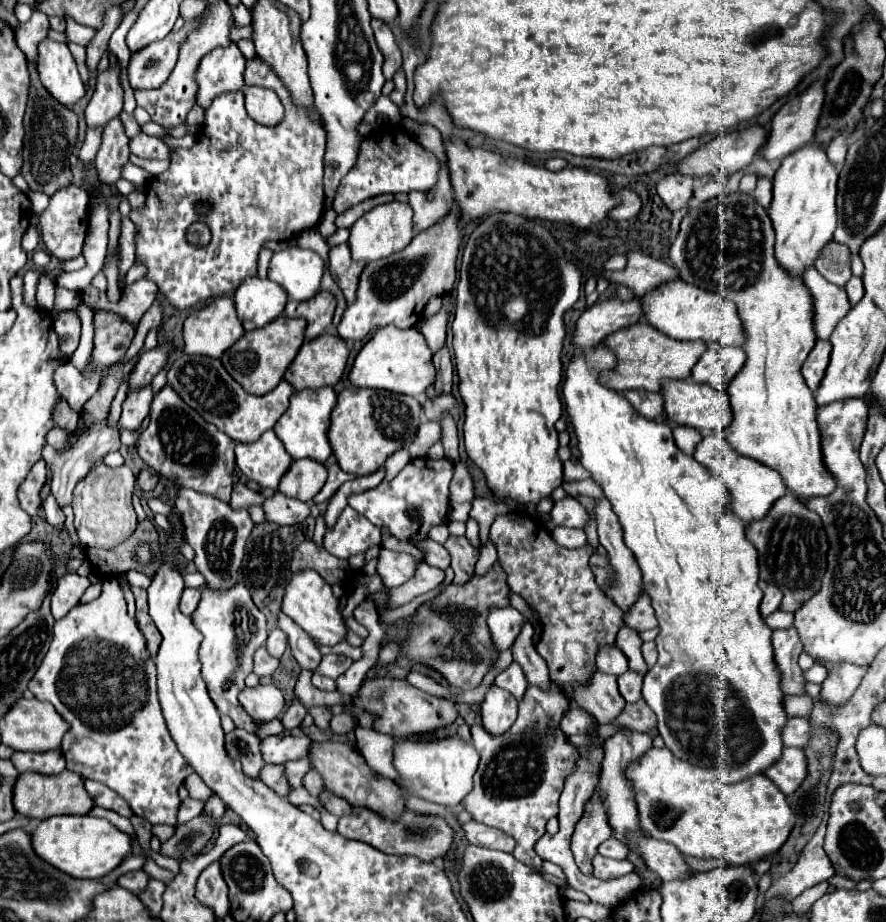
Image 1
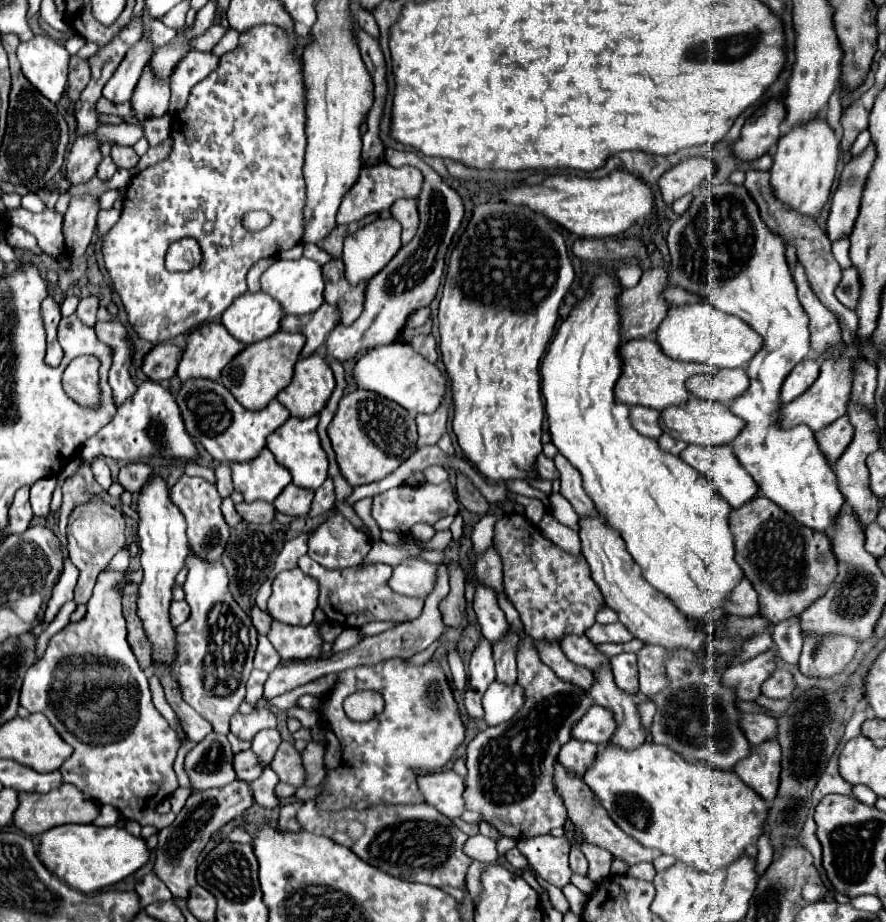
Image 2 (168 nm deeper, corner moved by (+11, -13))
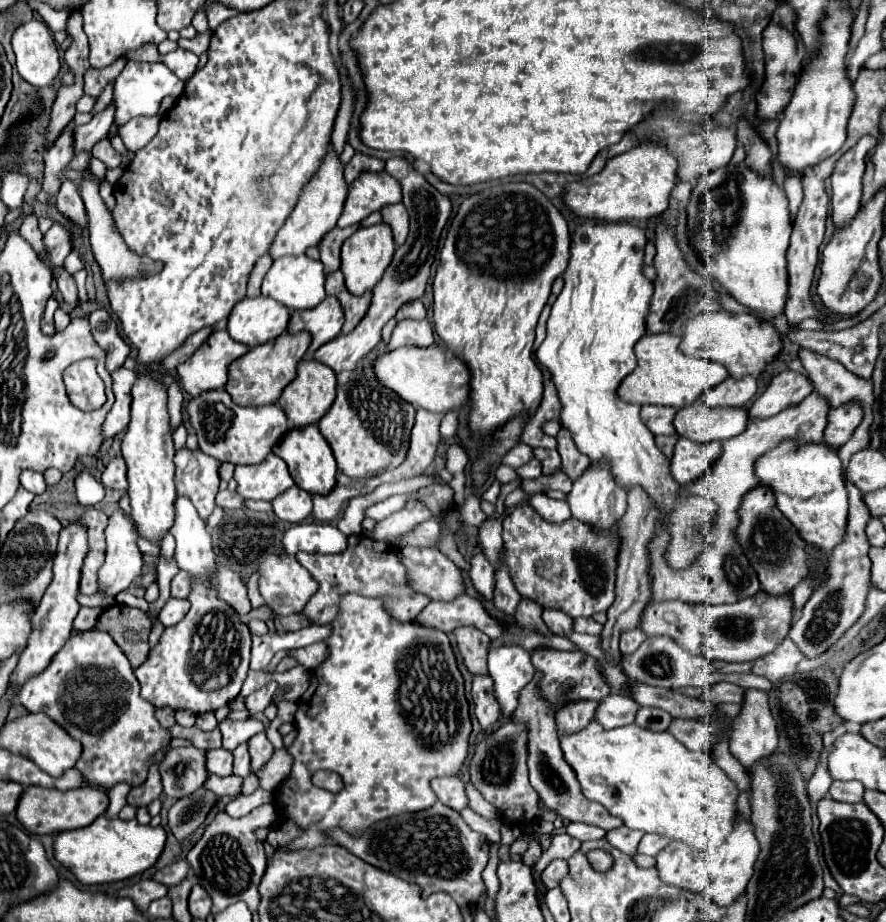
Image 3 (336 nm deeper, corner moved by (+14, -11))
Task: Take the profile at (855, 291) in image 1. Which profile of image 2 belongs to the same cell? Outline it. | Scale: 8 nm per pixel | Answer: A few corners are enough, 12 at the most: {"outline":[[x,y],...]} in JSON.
{"outline":[[851,266],[843,270],[837,300],[855,308],[859,300],[859,274]]}

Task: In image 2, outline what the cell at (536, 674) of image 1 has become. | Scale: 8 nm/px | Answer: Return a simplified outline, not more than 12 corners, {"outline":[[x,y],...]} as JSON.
{"outline":[[477,584],[473,610],[481,632],[497,642],[509,632],[497,596]]}

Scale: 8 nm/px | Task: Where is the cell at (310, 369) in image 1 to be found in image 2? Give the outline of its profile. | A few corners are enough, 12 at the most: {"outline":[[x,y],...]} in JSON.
{"outline":[[321,354],[299,358],[277,400],[297,418],[319,414],[335,388]]}

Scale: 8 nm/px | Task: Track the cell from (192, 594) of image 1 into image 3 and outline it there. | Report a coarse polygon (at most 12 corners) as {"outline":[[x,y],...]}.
{"outline":[[168,598],[160,610],[164,626],[178,624],[190,610],[188,600]]}

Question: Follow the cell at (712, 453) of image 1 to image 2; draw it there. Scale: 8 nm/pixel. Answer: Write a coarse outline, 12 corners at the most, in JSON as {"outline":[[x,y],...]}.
{"outline":[[729,444],[687,446],[681,460],[741,508],[759,486]]}

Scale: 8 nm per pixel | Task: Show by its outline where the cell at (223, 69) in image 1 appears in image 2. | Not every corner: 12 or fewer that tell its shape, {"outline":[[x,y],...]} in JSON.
{"outline":[[189,52],[171,78],[169,114],[187,106],[195,84],[219,66],[215,54]]}

